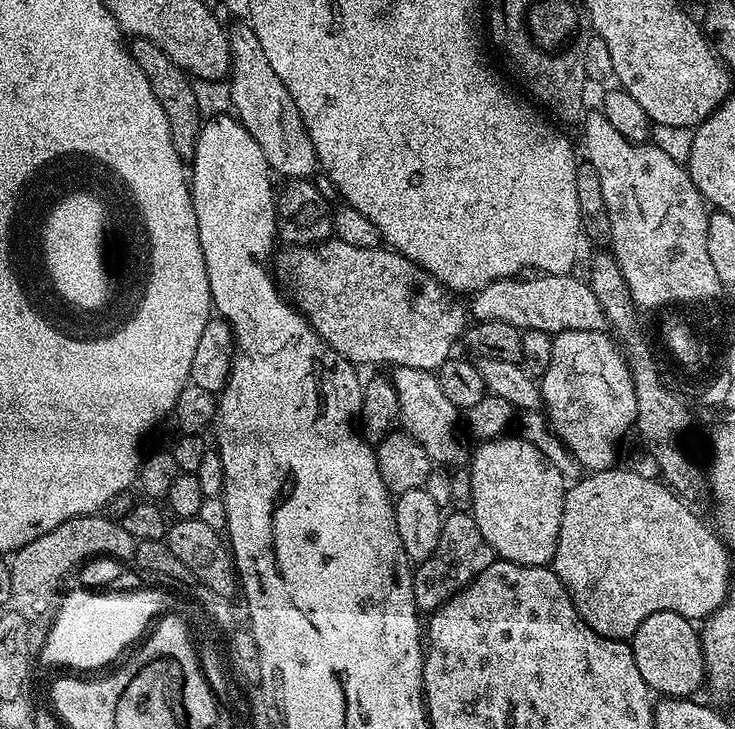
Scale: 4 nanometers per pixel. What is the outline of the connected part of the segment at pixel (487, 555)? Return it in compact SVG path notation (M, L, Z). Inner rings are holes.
M449 511L443 517L438 534L438 546L434 546L434 554L419 561L412 578L417 609L424 614L435 612L451 596L461 592L474 577L482 574L482 570L486 570L486 566L490 566L493 559L494 553L490 542L482 538L482 530L478 530L475 518L467 511Z

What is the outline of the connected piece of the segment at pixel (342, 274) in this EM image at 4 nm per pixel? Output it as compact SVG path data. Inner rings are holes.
M329 238L315 247L300 246L293 252L296 252L292 256L295 307L303 312L308 325L331 348L338 350L338 354L342 354L342 358L357 366L388 364L387 366L435 373L453 355L452 343L461 335L460 319L464 312L451 300L453 297L449 289L410 258L384 246L350 246L335 238Z

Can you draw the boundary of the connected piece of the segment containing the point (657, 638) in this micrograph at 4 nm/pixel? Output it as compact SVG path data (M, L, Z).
M673 612L650 614L650 618L638 626L630 643L634 662L638 662L638 670L653 693L664 698L692 698L706 681L704 648L700 645L700 632L693 621Z

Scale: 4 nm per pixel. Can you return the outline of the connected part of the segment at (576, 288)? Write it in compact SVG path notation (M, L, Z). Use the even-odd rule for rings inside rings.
M533 275L533 280L525 278L509 278L495 280L487 284L471 297L473 317L476 320L493 320L506 322L521 330L533 328L549 334L558 332L602 332L609 327L606 314L602 310L602 302L594 298L594 290L587 279L567 276Z

